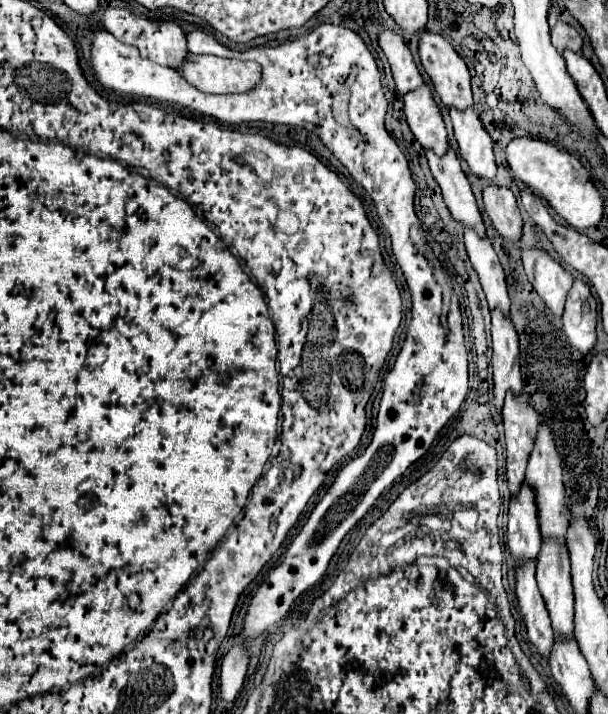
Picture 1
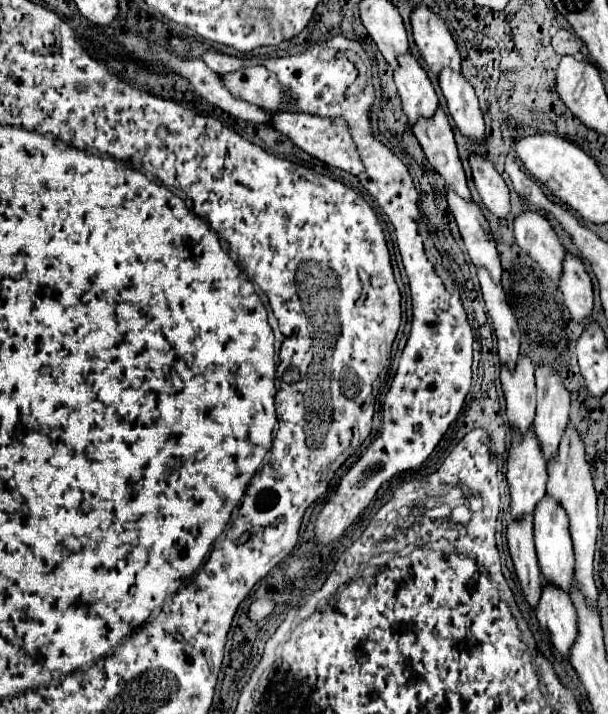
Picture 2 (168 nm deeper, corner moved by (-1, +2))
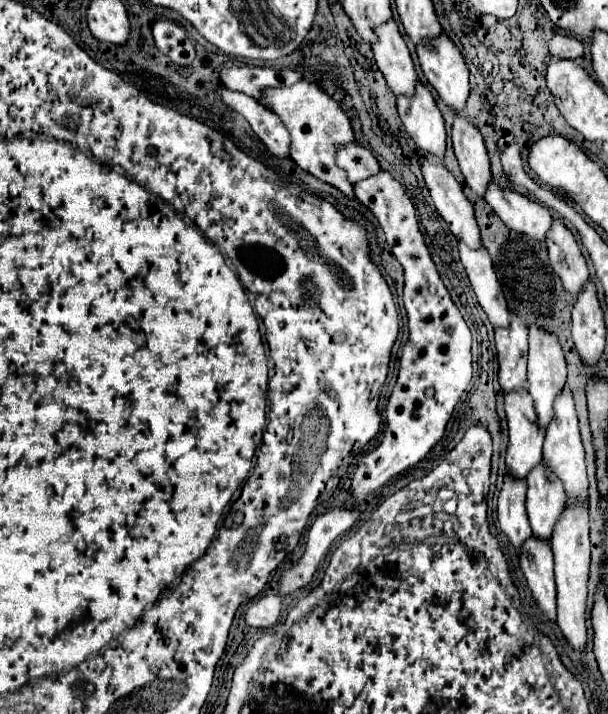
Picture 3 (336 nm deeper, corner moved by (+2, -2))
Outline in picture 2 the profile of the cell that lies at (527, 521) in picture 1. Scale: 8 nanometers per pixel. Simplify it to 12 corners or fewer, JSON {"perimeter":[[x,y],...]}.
{"perimeter":[[529,431],[513,433],[507,461],[511,517],[545,497],[547,463]]}

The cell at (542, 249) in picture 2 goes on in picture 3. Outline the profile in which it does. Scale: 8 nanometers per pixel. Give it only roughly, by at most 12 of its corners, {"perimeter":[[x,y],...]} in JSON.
{"perimeter":[[488,183],[484,199],[512,231],[536,241],[552,223],[548,207]]}

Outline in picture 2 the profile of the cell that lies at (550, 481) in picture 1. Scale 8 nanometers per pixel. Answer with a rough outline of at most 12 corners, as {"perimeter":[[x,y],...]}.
{"perimeter":[[549,367],[535,369],[533,433],[545,461],[557,457],[569,393]]}

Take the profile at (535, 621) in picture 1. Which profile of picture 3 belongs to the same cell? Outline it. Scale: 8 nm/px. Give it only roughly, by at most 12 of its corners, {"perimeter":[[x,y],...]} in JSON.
{"perimeter":[[504,471],[498,521],[518,553],[532,535],[524,479]]}

